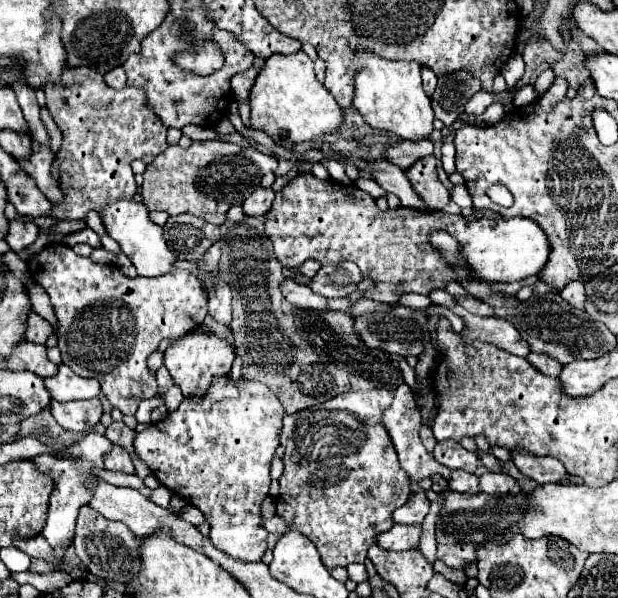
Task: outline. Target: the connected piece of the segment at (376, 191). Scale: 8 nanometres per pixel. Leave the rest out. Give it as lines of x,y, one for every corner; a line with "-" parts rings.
358,179
356,185
358,185
362,191
366,191
368,195
372,195
374,199
378,199
378,197
382,197
382,195
386,193
374,179

